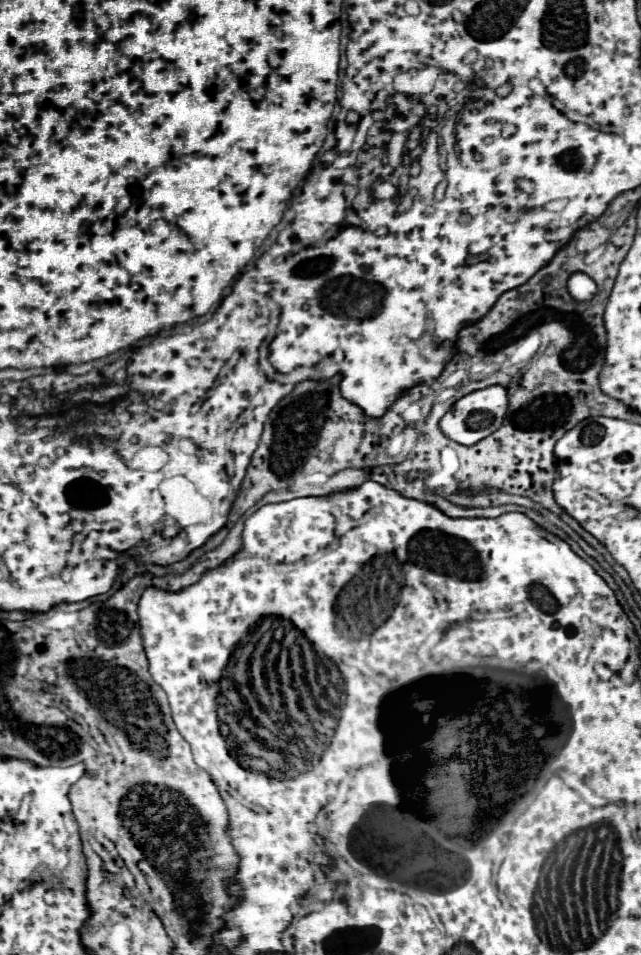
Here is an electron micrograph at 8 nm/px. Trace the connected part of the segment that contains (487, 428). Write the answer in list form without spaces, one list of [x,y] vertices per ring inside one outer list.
[[[488,386],[484,390],[476,390],[472,394],[466,394],[464,398],[460,398],[440,420],[440,428],[442,432],[464,446],[476,444],[482,438],[490,436],[492,432],[496,432],[502,426],[502,420],[508,412],[508,396],[506,396],[506,388],[502,386]]]

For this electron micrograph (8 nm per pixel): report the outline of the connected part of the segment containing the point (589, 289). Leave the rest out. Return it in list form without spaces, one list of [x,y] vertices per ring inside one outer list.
[[[576,272],[568,280],[568,292],[572,294],[574,300],[586,302],[596,294],[596,284],[594,284],[594,280],[590,280],[590,276],[586,276],[582,272]]]

